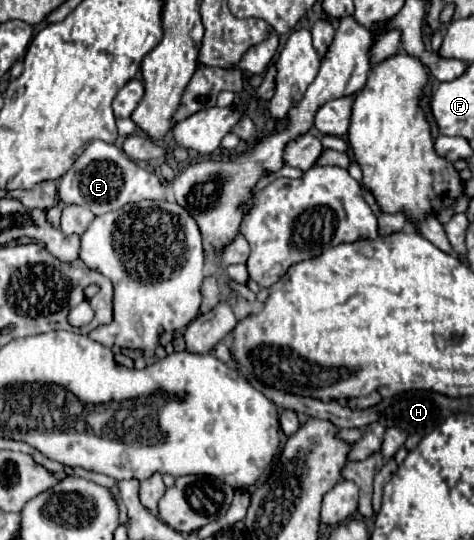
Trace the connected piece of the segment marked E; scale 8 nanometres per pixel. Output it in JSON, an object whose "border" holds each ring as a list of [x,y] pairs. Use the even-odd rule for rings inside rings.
{"border":[[[95,140],[73,164],[73,168],[59,180],[59,198],[63,204],[75,204],[91,210],[93,214],[105,214],[119,210],[125,204],[141,200],[159,200],[165,196],[165,182],[159,180],[153,172],[145,170],[137,162],[129,160],[123,150],[115,144]]]}

